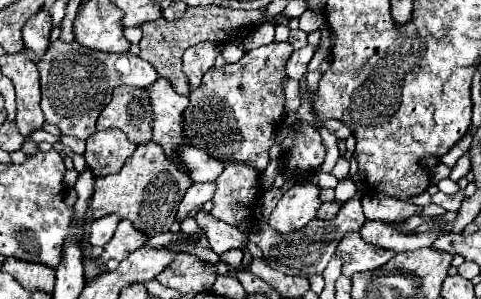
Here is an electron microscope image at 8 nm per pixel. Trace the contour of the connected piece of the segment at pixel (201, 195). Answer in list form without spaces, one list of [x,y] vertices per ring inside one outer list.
[[[193,183],[189,187],[189,191],[185,193],[179,209],[177,209],[177,217],[175,221],[183,221],[187,219],[187,215],[195,209],[199,209],[203,203],[211,201],[213,197],[213,189],[215,189],[215,183],[209,183],[209,185],[201,185],[201,183]]]

